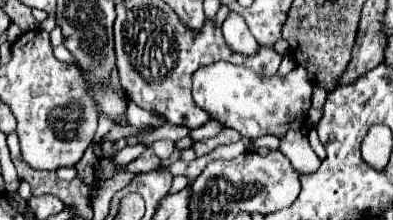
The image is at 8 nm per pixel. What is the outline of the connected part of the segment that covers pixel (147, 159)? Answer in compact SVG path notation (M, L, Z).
M147 147L137 161L133 161L131 165L127 165L127 167L121 169L121 171L129 171L129 173L139 173L139 171L141 171L141 173L145 173L145 171L151 171L151 169L159 167L159 163L161 163L159 157L153 153L151 147Z

